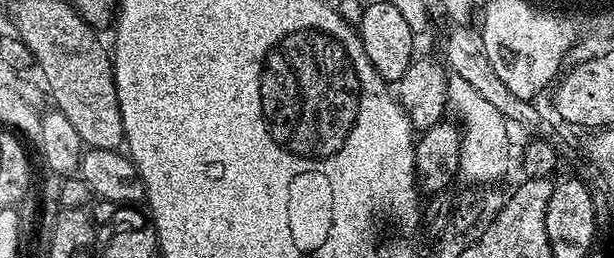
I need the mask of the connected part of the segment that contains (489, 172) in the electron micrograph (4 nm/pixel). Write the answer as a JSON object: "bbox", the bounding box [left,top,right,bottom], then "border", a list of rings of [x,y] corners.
{"bbox":[448,75,510,183],"border":[[[452,75],[448,79],[448,100],[451,108],[456,108],[456,113],[461,117],[462,136],[460,138],[460,173],[468,176],[472,183],[496,183],[498,179],[508,169],[508,153],[510,154],[510,146],[506,133],[506,121],[497,108],[488,100],[482,99],[477,91],[464,78]]]}

